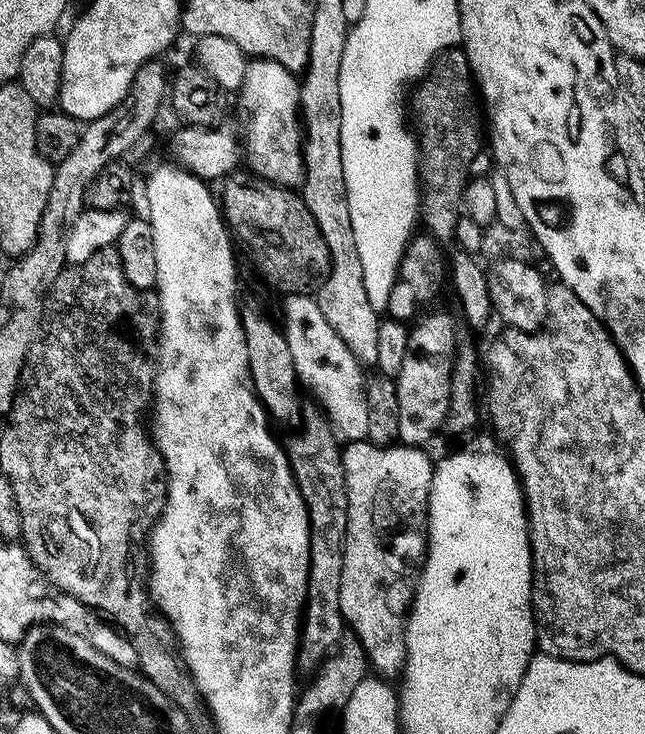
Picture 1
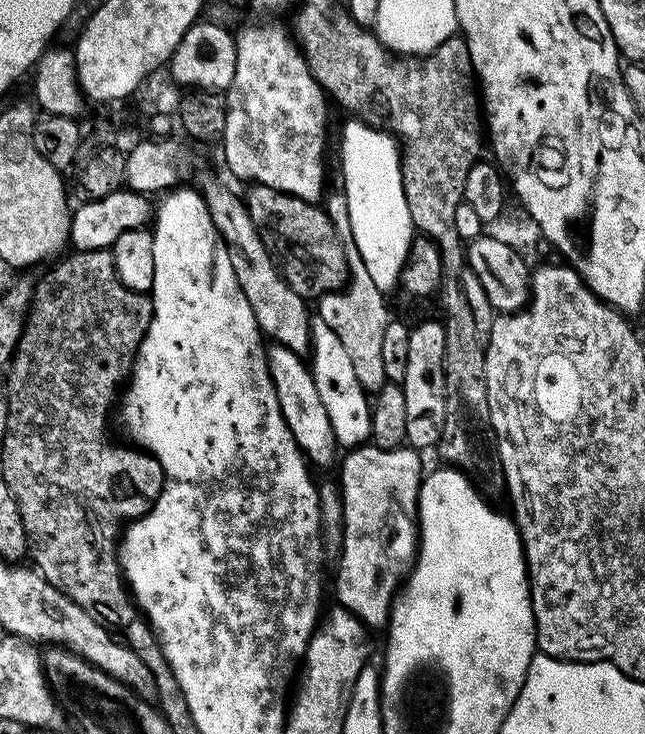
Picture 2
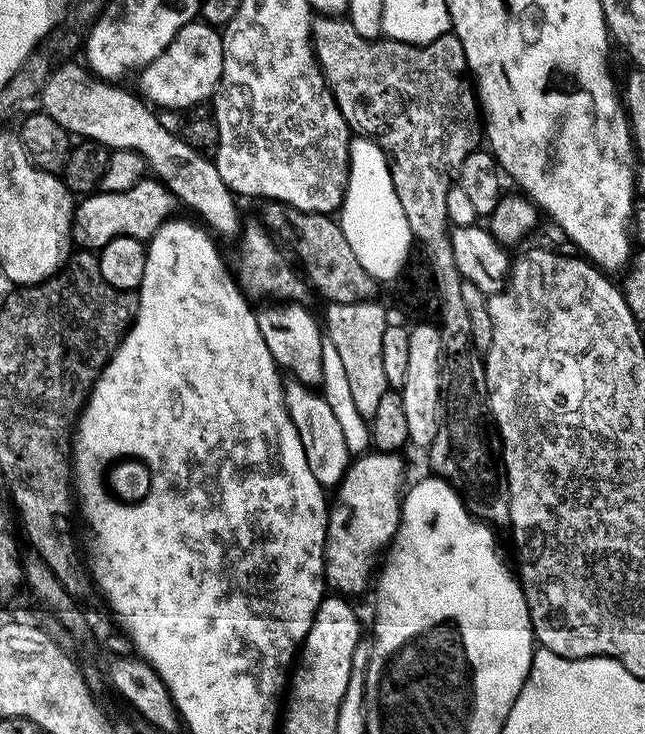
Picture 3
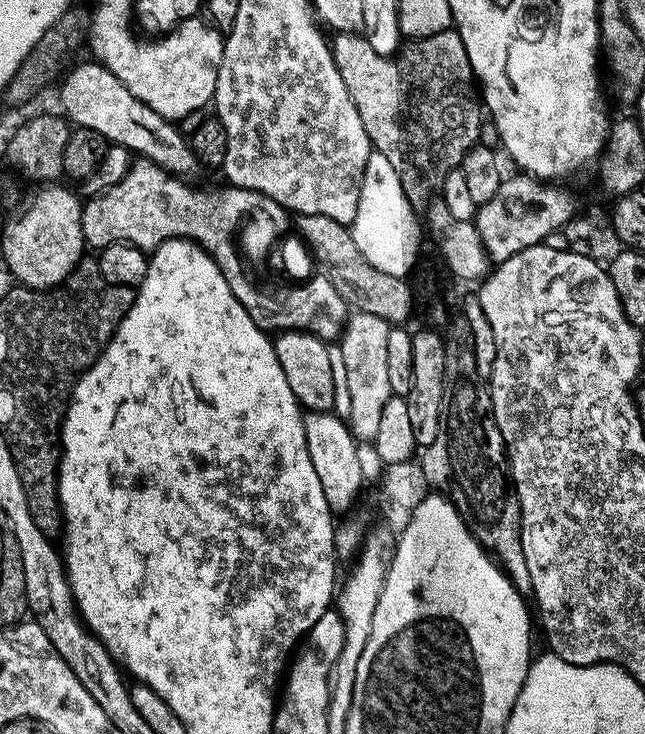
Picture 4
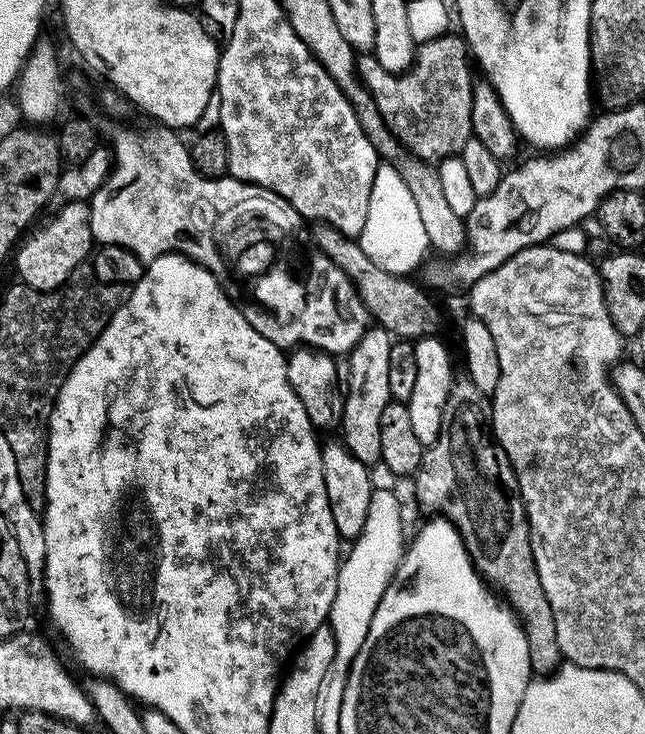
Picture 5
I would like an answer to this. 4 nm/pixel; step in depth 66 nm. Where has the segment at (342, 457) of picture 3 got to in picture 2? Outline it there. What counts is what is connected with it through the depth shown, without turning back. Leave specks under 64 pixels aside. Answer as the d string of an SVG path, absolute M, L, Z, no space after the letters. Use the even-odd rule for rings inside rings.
M273 343L266 352L268 358L268 373L278 398L278 406L286 426L290 426L290 434L294 434L296 445L304 453L309 465L324 468L338 453L334 429L330 417L318 396L318 389L309 367L304 364L297 353L283 348L281 344Z

